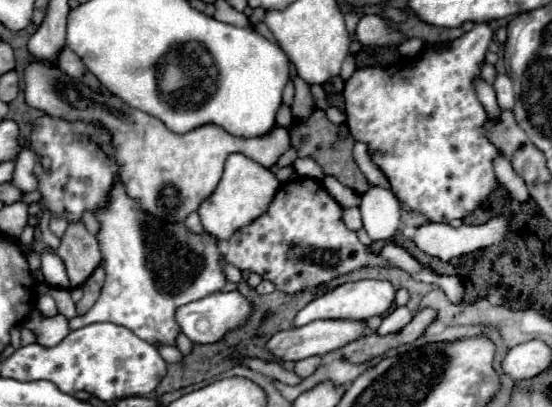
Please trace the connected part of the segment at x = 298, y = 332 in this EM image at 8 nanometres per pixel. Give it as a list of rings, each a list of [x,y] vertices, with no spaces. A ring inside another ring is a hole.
[[[324,319],[324,321],[312,321],[304,327],[294,327],[288,331],[276,333],[268,341],[268,351],[272,351],[282,361],[300,361],[312,355],[324,355],[334,349],[340,349],[348,345],[350,341],[356,341],[360,337],[368,335],[366,321],[352,321],[352,319]]]

